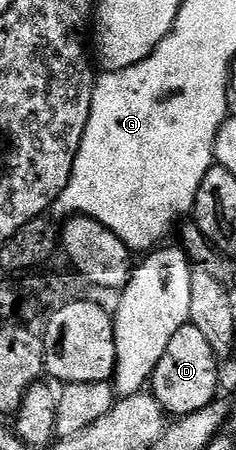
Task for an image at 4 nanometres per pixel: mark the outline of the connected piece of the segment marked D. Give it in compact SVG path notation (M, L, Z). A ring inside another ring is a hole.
M185 325L177 336L165 348L165 356L161 356L161 364L157 364L155 376L149 386L154 396L171 416L192 414L216 401L219 390L220 359L213 352L209 340L205 338L201 328Z

